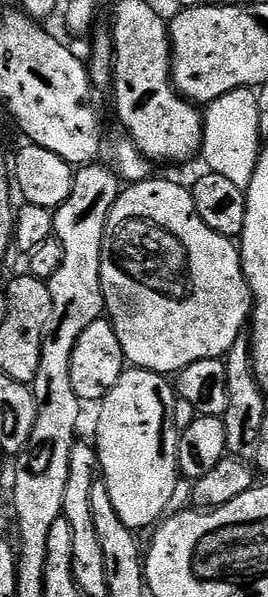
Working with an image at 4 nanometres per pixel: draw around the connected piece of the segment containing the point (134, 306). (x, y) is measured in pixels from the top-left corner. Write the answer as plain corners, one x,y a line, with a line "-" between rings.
151,178
141,180
139,184
131,184
123,187
118,193
116,202
108,214
108,222
104,230
104,242
102,243
102,293
106,303
105,315
110,324
116,330
116,338
120,338
120,346
124,350
127,361
133,367
143,368
149,372
163,374
177,374
183,372
192,362
201,360
217,360
225,357
232,345
243,335
242,327
247,327
252,316
252,297
250,284
246,281
246,275
242,269
242,254
239,245
231,237
216,234
196,214
194,197
189,187
181,188
174,180
157,180

